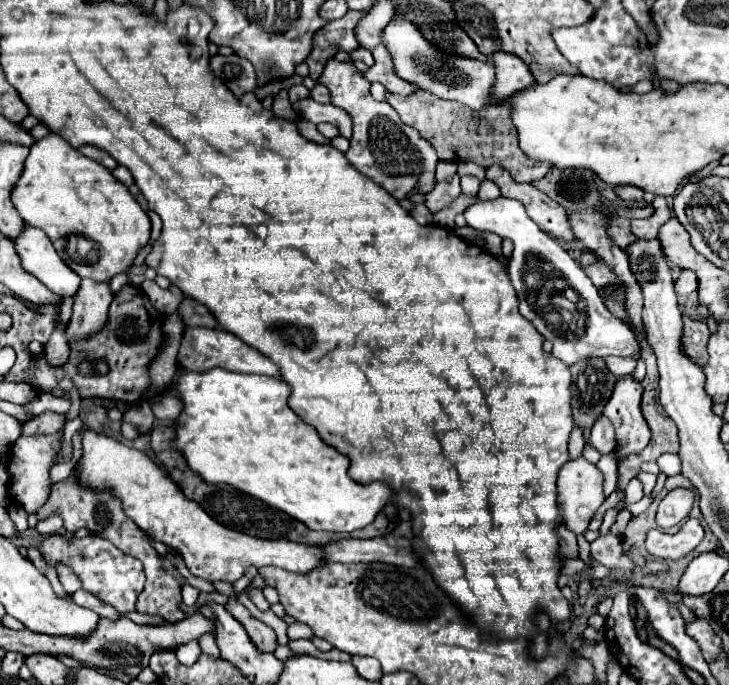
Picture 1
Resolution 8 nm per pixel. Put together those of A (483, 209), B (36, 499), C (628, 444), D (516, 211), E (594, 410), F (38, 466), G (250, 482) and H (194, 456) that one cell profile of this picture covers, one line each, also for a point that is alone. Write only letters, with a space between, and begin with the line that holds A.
A D
B F
C
E
G H

